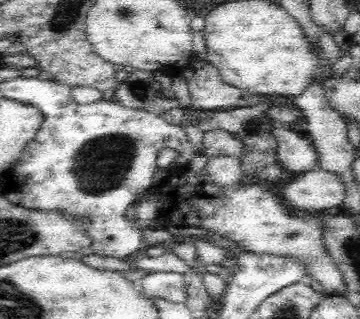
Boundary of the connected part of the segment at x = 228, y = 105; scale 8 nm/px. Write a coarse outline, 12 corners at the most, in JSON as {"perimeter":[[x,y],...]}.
{"perimeter":[[207,63],[187,82],[194,110],[238,108],[242,90]]}

